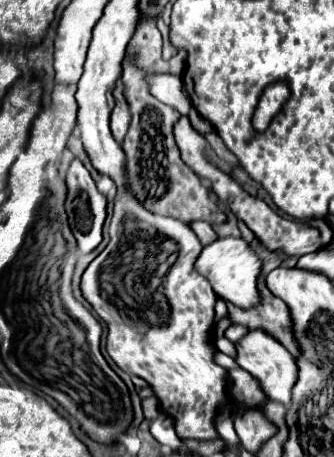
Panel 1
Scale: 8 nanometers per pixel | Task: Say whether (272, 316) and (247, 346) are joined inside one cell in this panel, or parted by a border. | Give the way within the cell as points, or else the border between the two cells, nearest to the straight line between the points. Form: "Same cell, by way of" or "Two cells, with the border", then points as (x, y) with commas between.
Two cells, with the border (249, 328), (263, 329), (264, 331), (266, 331), (266, 333), (271, 333), (292, 354), (292, 357), (298, 359)

